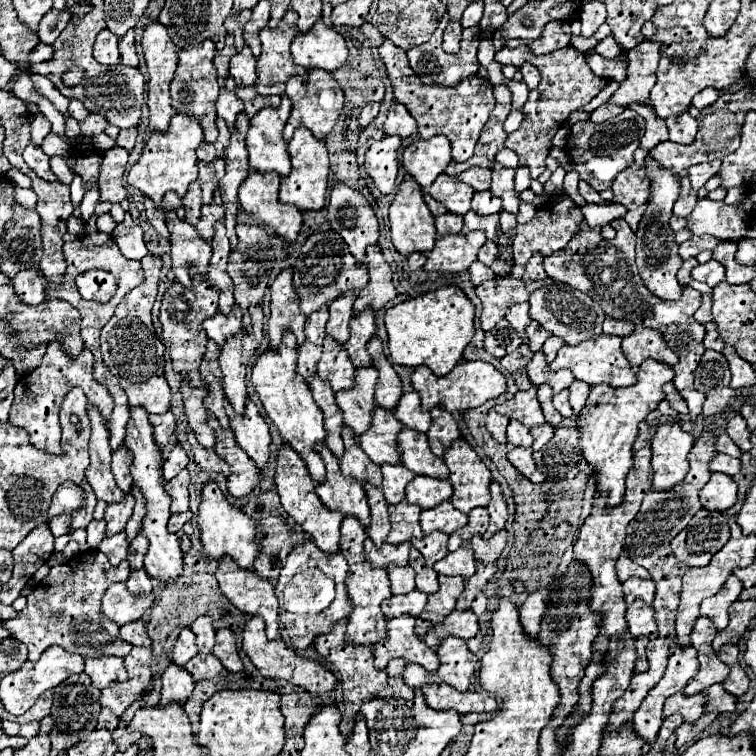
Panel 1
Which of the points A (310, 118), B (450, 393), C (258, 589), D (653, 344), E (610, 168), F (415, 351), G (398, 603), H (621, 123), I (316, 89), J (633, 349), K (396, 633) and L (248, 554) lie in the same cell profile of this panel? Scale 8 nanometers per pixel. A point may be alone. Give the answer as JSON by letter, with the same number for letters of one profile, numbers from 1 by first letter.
{"A":1,"B":2,"C":3,"D":4,"E":5,"F":6,"G":7,"H":5,"I":1,"J":4,"K":8,"L":9}

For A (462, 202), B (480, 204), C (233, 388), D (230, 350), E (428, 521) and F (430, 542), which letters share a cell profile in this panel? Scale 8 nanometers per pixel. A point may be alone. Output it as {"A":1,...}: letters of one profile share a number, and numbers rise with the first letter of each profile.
{"A":1,"B":2,"C":3,"D":3,"E":4,"F":5}

